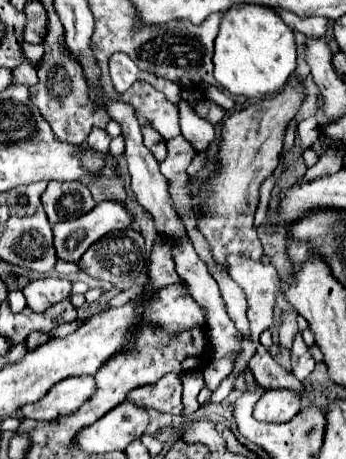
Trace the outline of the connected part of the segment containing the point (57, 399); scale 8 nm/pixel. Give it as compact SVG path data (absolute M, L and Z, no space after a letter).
M82 375L80 379L64 379L44 395L44 399L36 403L24 405L20 411L28 419L50 421L58 415L68 415L76 411L84 401L88 401L94 393L94 377Z

